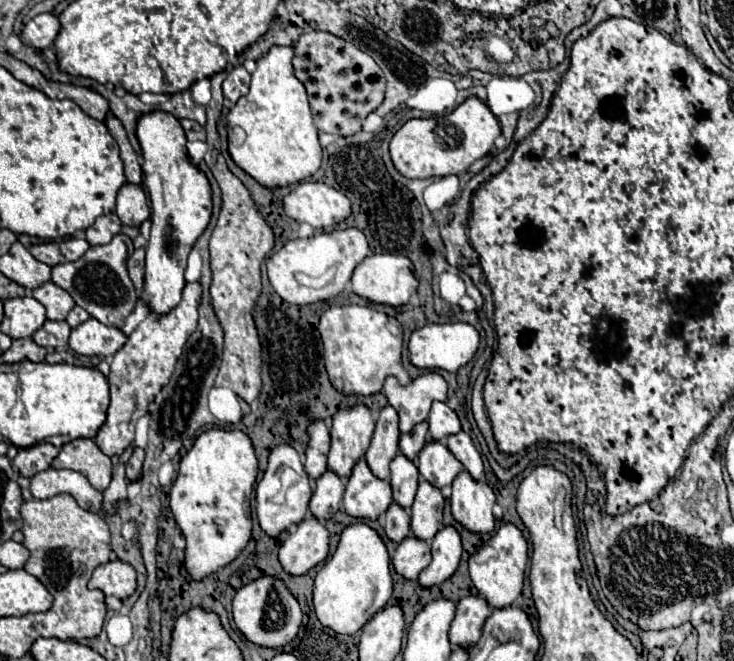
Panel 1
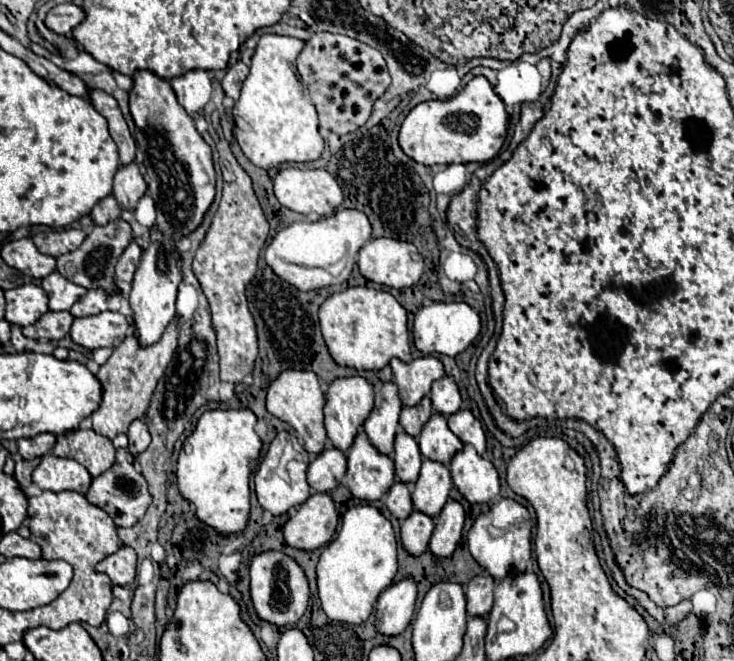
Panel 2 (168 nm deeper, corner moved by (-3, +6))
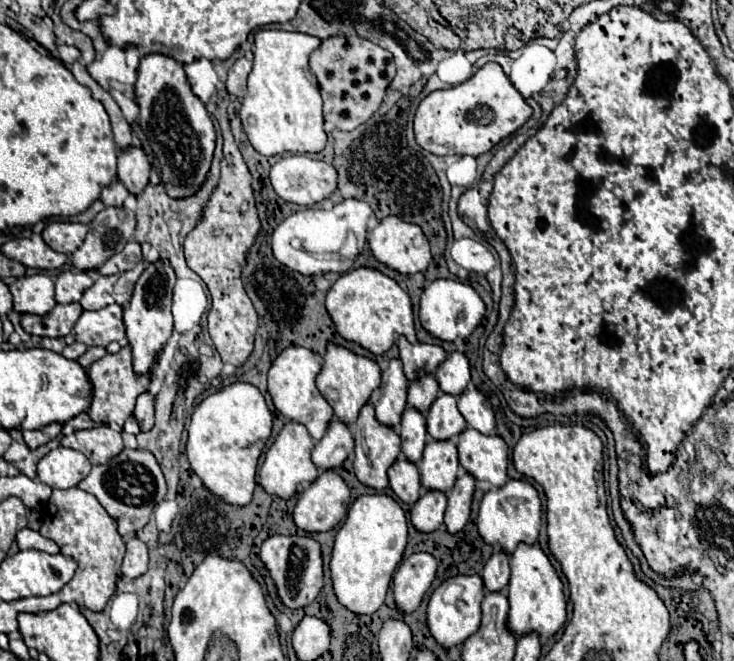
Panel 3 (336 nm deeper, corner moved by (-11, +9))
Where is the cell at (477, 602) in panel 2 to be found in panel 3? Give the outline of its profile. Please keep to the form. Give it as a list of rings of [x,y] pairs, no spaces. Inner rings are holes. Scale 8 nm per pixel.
[[[495,549],[483,569],[483,581],[487,591],[503,591],[509,583],[509,553]]]

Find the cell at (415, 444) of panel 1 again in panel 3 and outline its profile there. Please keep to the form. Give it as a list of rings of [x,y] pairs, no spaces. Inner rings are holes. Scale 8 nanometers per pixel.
[[[427,373],[421,379],[415,379],[409,383],[407,405],[419,407],[419,411],[425,413],[431,407],[431,403],[437,399],[437,395],[439,395],[439,383],[431,373]]]

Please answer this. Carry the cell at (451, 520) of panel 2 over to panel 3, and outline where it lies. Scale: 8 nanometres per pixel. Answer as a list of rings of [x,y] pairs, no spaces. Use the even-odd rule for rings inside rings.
[[[461,473],[455,481],[455,487],[449,491],[449,503],[445,511],[445,525],[449,533],[461,531],[469,521],[475,483],[477,481],[471,473]]]

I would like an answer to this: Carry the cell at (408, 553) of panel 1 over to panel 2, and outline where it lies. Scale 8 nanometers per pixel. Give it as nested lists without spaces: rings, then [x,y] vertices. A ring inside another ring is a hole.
[[[413,512],[407,520],[401,522],[401,542],[407,554],[411,556],[421,556],[427,552],[431,534],[433,534],[433,518],[427,518],[425,514]]]

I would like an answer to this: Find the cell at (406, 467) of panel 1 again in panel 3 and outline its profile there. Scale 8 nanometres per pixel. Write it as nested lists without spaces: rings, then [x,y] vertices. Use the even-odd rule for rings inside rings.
[[[407,407],[401,417],[401,451],[403,457],[417,463],[423,455],[423,447],[427,443],[427,429],[425,429],[425,417],[421,411]]]

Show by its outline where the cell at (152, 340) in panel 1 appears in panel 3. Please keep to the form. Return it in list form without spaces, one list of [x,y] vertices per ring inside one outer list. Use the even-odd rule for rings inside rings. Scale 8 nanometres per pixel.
[[[129,347],[121,349],[115,355],[107,353],[105,357],[91,363],[91,367],[87,369],[87,377],[89,377],[89,383],[91,383],[91,405],[87,409],[89,417],[97,425],[109,425],[109,427],[121,431],[125,419],[135,409],[137,395],[149,389],[149,377],[135,375],[133,365],[131,365],[131,349]]]

